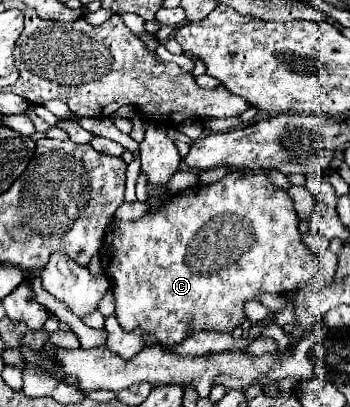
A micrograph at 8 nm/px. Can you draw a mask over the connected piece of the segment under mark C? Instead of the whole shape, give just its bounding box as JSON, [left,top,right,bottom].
[100,171,320,347]

